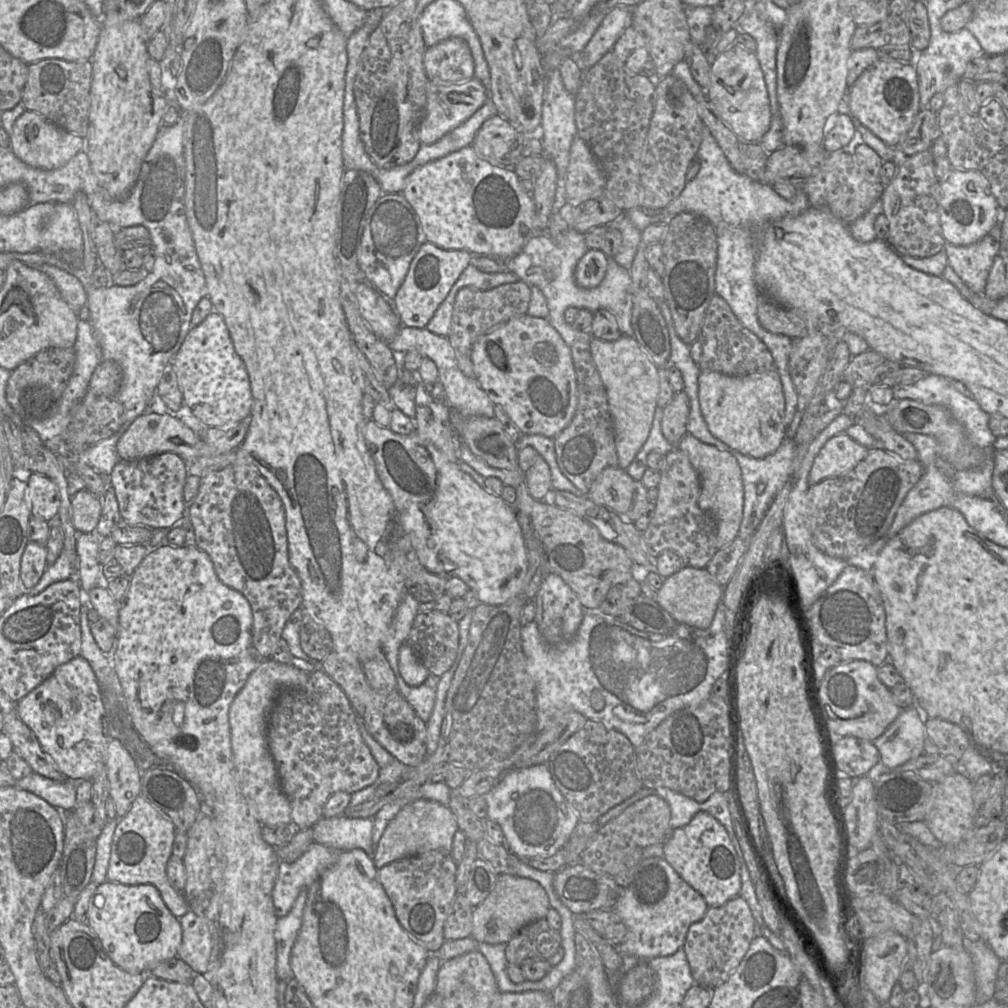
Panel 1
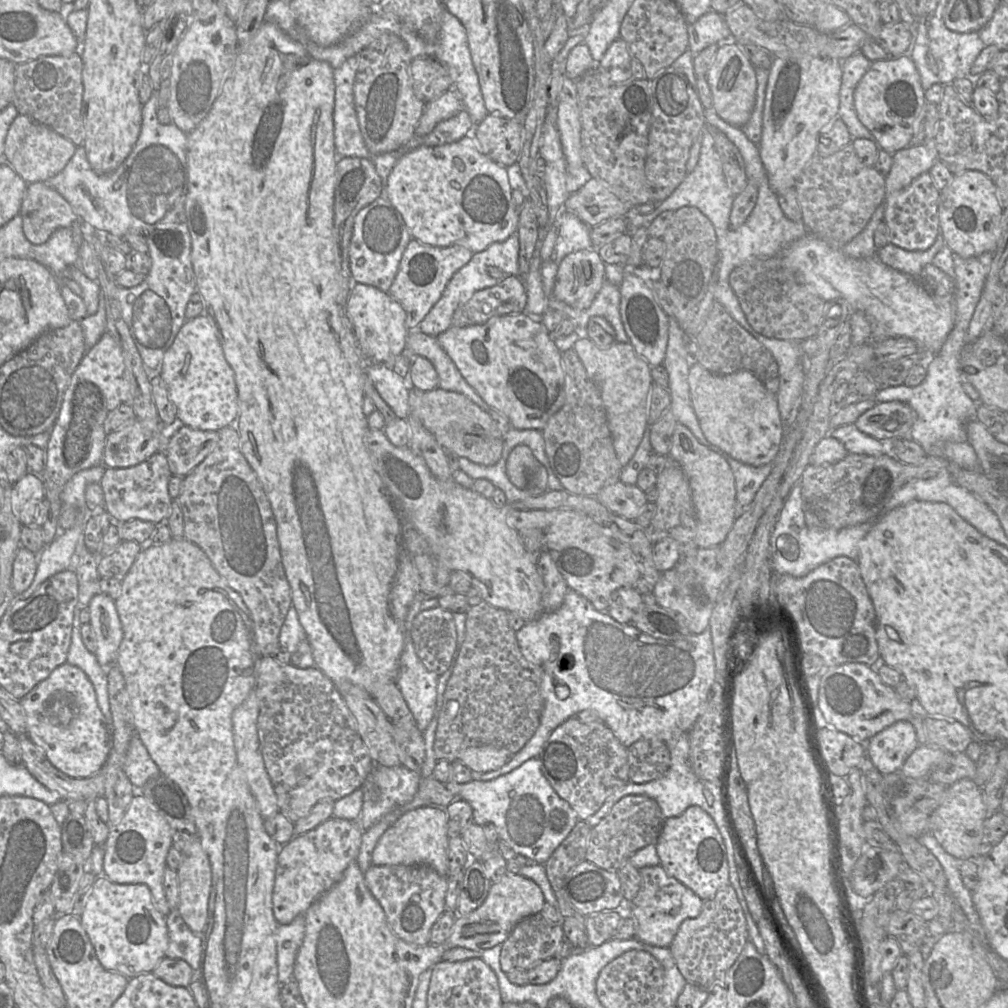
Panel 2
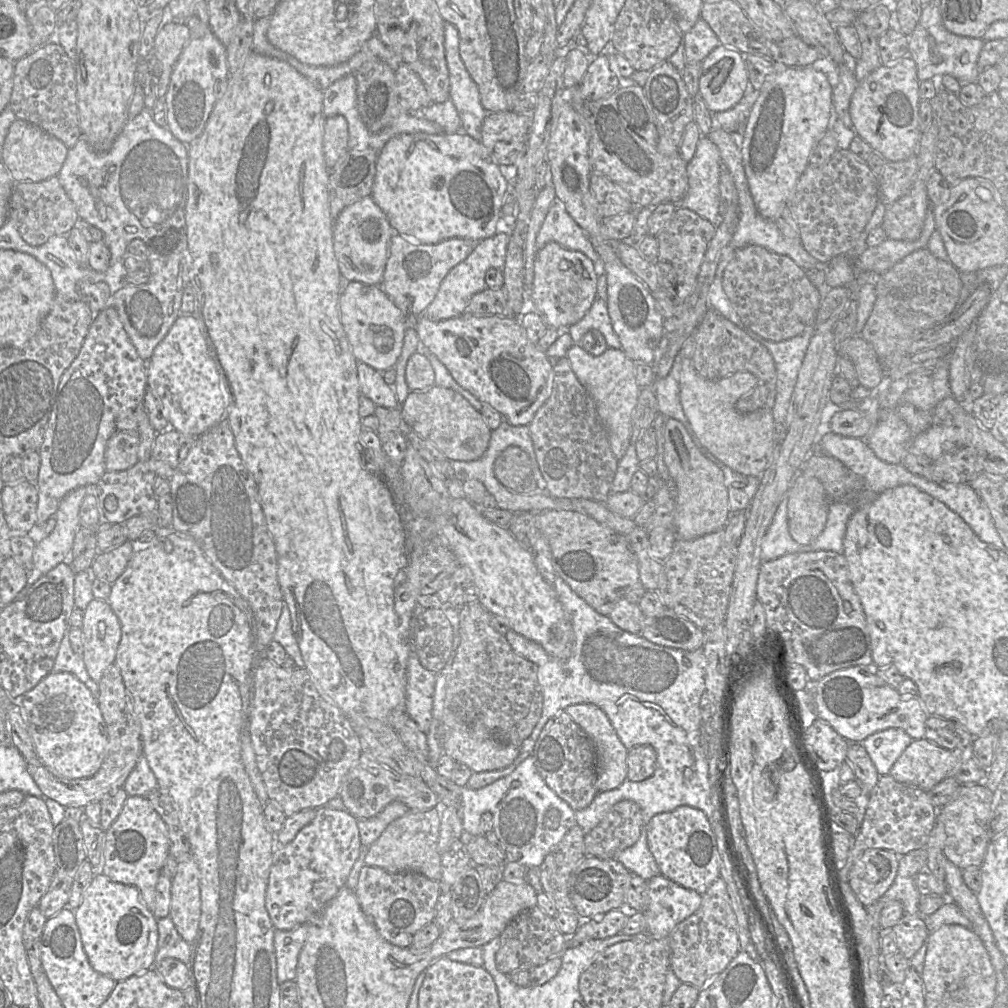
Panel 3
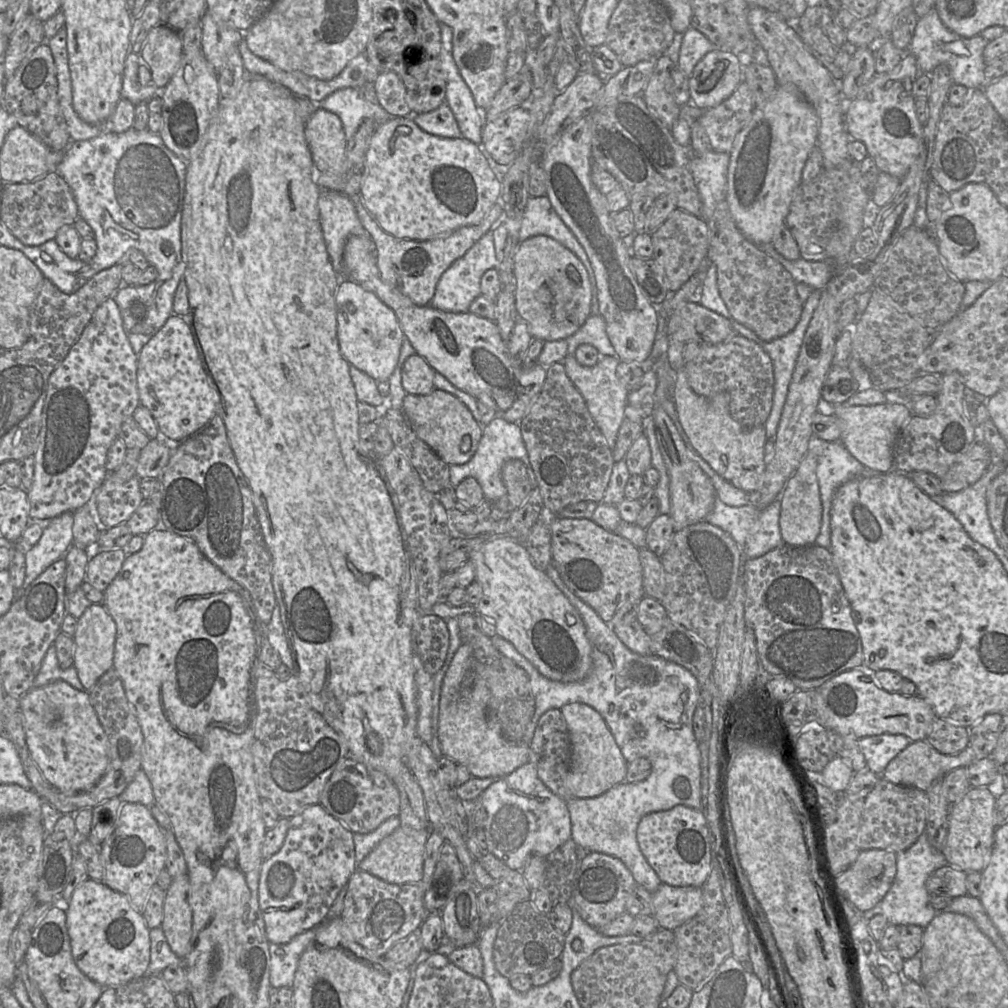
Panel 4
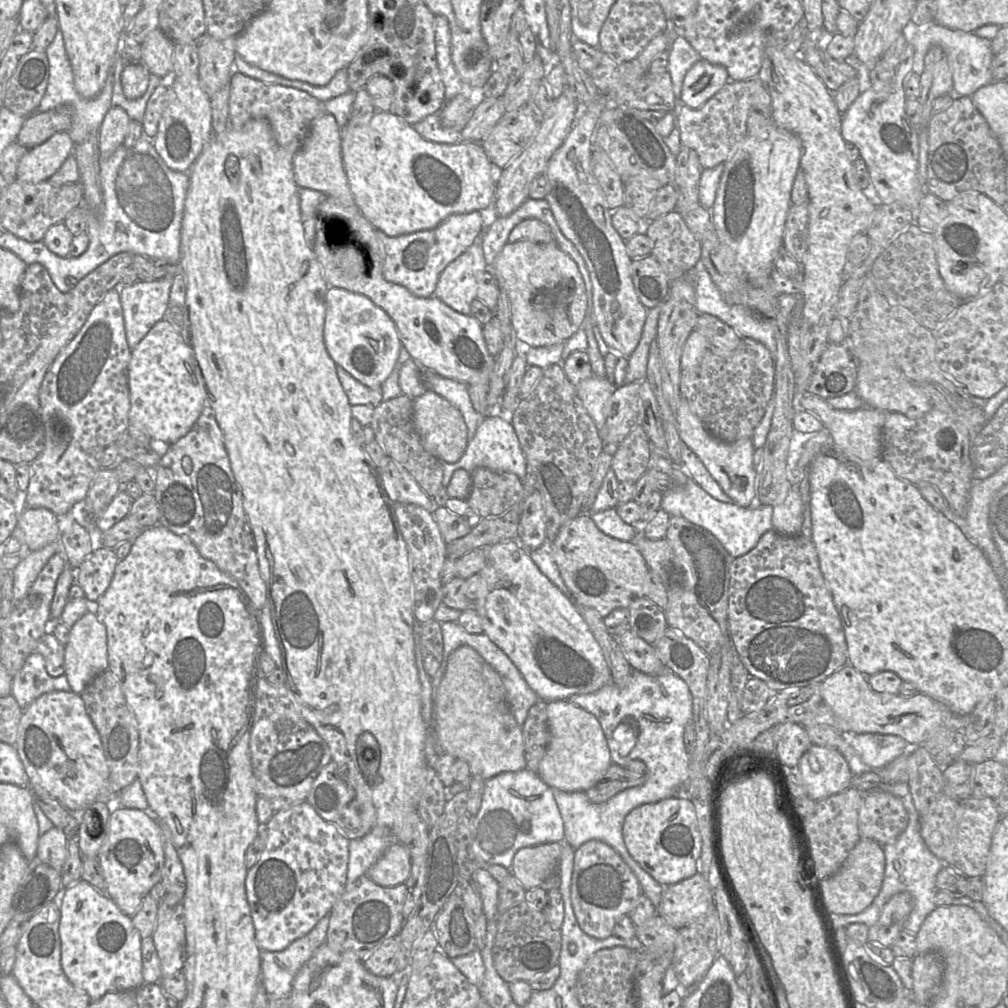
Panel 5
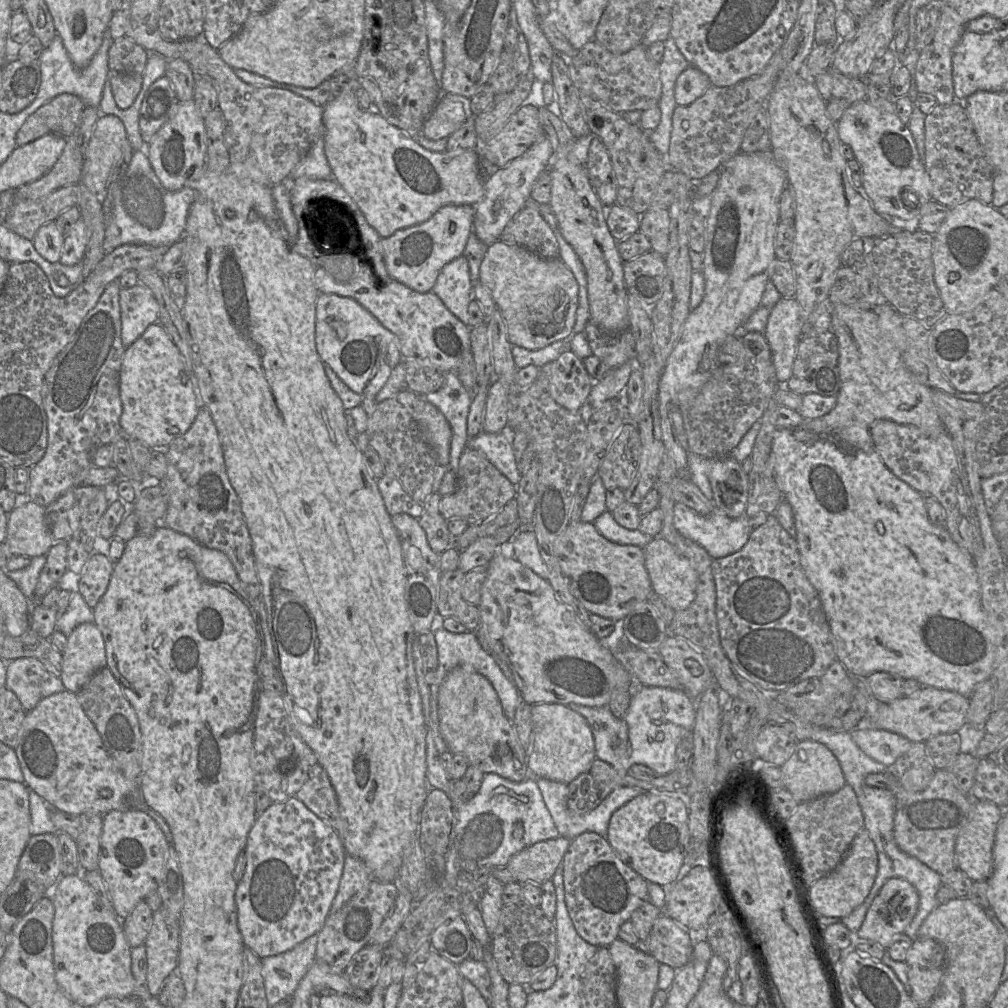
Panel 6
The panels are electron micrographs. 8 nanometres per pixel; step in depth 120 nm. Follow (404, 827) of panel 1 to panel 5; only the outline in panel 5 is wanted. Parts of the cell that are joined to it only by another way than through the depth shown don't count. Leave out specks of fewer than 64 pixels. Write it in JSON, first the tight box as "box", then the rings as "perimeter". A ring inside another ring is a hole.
{"box":[367,841,411,887],"perimeter":[[[394,841],[382,857],[368,870],[367,876],[383,887],[403,884],[411,872],[411,857],[408,850]]]}

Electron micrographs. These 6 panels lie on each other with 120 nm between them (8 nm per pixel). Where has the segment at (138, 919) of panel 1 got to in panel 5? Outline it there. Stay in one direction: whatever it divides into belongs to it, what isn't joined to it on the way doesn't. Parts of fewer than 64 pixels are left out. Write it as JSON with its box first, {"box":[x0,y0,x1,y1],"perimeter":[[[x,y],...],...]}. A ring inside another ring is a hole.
{"box":[60,879,144,1001],"perimeter":[[[80,879],[65,889],[60,913],[62,969],[73,985],[84,990],[91,1001],[97,1001],[109,992],[130,990],[144,984],[142,937],[133,926],[131,917],[123,913],[108,895],[100,893],[87,881]]]}

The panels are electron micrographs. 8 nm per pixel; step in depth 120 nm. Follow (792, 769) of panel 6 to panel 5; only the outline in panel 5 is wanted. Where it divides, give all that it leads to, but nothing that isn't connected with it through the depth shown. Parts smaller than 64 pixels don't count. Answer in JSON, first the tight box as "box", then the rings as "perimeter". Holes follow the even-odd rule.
{"box":[797,744,854,801],"perimeter":[[[816,744],[802,755],[797,769],[807,796],[814,801],[845,791],[854,777],[838,750]]]}

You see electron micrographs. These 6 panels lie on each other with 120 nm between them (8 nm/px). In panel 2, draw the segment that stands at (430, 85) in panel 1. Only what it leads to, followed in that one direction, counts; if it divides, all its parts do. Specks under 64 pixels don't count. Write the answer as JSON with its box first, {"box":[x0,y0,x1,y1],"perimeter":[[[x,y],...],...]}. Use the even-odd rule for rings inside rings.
{"box":[415,88,461,136],"perimeter":[[[450,88],[437,99],[425,104],[415,135],[424,136],[430,133],[439,122],[455,116],[461,110],[461,96],[454,88]]]}

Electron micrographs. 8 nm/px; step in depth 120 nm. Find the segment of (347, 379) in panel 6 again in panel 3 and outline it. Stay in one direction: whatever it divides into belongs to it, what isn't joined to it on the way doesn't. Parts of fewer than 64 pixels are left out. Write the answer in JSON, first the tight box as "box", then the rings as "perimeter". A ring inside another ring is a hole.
{"box":[339,281,407,372],"perimeter":[[[349,281],[340,295],[339,313],[352,353],[358,362],[380,372],[396,365],[402,351],[407,323],[382,287]]]}

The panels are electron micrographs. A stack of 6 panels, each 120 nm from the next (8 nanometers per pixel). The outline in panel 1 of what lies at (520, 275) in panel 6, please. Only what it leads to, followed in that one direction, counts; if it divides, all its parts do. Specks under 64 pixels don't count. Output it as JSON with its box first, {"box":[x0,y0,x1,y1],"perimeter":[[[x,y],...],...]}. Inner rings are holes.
{"box":[574,249,608,288],"perimeter":[[[588,249],[578,261],[574,278],[581,288],[594,288],[600,284],[607,270],[608,257],[600,249]]]}

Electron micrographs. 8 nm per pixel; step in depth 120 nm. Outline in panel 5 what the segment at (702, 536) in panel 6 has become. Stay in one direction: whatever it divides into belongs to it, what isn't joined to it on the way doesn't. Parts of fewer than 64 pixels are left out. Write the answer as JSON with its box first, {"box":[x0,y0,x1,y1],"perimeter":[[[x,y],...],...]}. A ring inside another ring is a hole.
{"box":[649,441,773,559],"perimeter":[[[649,441],[649,445],[650,445],[650,459],[649,459],[649,468],[657,468],[658,470],[668,474],[671,478],[674,479],[674,481],[676,482],[676,485],[674,487],[672,487],[670,490],[666,491],[665,493],[662,494],[662,501],[661,501],[661,506],[660,508],[663,509],[665,512],[667,512],[669,514],[669,516],[678,516],[678,517],[682,517],[685,520],[700,526],[704,529],[706,529],[707,531],[709,531],[711,534],[713,534],[718,540],[719,542],[723,545],[723,547],[726,549],[726,551],[730,554],[731,557],[733,557],[734,559],[737,557],[740,557],[746,553],[748,553],[750,550],[752,550],[758,543],[759,539],[761,538],[761,536],[766,533],[769,530],[773,529],[772,526],[772,514],[773,514],[773,506],[770,505],[760,505],[757,508],[744,508],[741,506],[738,506],[734,503],[724,503],[724,502],[720,502],[718,500],[716,500],[715,498],[713,498],[712,496],[710,496],[706,491],[702,490],[697,484],[696,482],[694,482],[690,476],[688,475],[688,473],[681,467],[681,466],[677,466],[675,464],[673,464],[669,457],[660,457],[660,455],[657,455],[655,451],[653,451],[653,448],[651,446],[651,443]]]}

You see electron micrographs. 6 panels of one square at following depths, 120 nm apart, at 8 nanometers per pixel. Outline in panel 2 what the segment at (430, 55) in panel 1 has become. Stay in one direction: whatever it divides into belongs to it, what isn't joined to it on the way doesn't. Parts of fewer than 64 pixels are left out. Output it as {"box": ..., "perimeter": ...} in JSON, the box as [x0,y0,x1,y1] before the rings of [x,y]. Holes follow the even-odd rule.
{"box":[410,57,453,102],"perimeter":[[[417,57],[411,61],[410,73],[415,94],[423,102],[431,102],[453,88],[446,66],[433,57]]]}

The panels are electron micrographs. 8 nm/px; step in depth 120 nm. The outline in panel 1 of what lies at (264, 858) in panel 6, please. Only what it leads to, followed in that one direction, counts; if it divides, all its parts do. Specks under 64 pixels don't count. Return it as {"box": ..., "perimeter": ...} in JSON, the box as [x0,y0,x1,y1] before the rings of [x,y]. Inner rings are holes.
{"box":[272,842,342,918],"perimeter":[[[312,842],[293,862],[280,862],[272,890],[272,901],[277,918],[283,918],[292,908],[301,891],[309,887],[331,866],[342,850]]]}

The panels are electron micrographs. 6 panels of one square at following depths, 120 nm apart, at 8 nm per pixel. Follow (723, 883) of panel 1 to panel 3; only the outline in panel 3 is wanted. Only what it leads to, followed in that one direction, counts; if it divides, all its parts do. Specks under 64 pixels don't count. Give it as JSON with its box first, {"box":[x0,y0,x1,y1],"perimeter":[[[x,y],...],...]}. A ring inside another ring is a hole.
{"box":[646,805,720,895],"perimeter":[[[687,805],[655,815],[646,827],[648,848],[660,874],[672,882],[703,895],[720,877],[715,835],[706,815]]]}

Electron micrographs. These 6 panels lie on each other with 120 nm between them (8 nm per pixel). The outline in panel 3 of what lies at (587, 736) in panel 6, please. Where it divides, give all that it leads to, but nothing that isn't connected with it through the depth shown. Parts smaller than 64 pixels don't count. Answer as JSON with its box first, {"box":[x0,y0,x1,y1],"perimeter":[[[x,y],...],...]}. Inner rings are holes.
{"box":[564,703,628,792],"perimeter":[[[591,703],[570,705],[564,712],[584,731],[595,748],[596,790],[598,792],[605,792],[618,788],[627,779],[628,750],[619,739],[605,712]]]}

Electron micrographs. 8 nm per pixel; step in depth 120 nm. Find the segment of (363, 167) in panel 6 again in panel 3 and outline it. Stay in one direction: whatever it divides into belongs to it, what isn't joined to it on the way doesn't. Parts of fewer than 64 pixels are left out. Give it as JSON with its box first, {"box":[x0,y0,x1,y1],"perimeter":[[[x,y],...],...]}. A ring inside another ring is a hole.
{"box":[371,133,507,244],"perimeter":[[[409,133],[393,137],[378,152],[371,198],[385,213],[394,233],[417,243],[435,244],[451,238],[479,242],[497,232],[506,191],[507,179],[499,165],[479,141],[466,133]]]}

